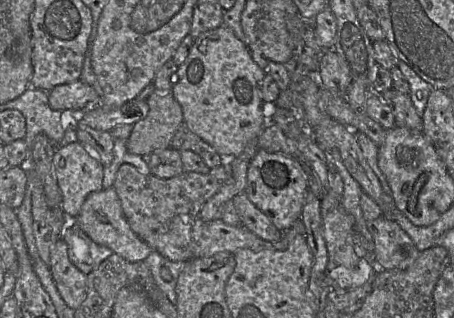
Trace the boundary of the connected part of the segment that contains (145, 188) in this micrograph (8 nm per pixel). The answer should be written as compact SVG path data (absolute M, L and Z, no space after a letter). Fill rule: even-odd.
M123 164L118 169L113 184L128 224L134 233L152 249L156 240L167 232L172 219L178 215L199 216L204 204L220 189L228 179L223 165L211 168L205 174L183 172L180 175L160 179L152 174L143 175L130 164Z

